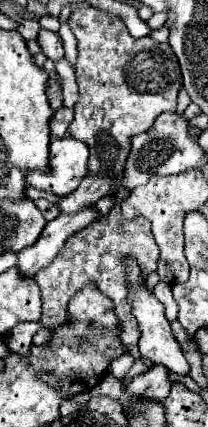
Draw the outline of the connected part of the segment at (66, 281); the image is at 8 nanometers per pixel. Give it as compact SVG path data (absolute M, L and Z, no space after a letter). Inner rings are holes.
M117 189L113 193L115 207L109 211L109 215L95 221L95 225L89 225L87 229L81 229L79 233L71 235L57 257L35 275L35 281L41 287L43 297L43 315L41 323L45 327L51 325L65 325L67 321L67 303L71 297L89 281L95 281L97 287L109 295L109 299L115 303L115 313L121 319L121 341L127 345L137 345L139 339L139 327L135 325L135 319L131 317L131 307L127 301L127 285L125 285L125 269L123 269L123 257L133 255L139 261L141 273L149 275L151 271L157 271L159 261L159 247L151 233L151 223L143 217L135 217L131 221L121 217L119 203L123 197L127 197L127 189Z

